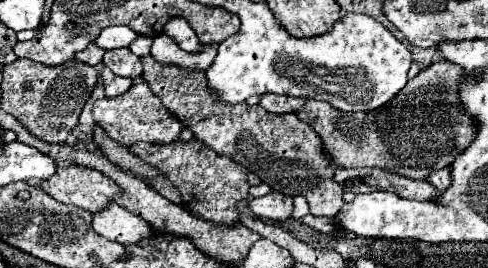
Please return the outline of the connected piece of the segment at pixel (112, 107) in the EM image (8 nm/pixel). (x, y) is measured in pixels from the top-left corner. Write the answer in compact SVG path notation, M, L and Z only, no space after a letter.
M142 79L138 83L134 83L130 87L130 91L126 91L120 97L114 99L100 99L94 103L94 117L96 123L120 145L130 147L138 141L148 141L148 143L172 143L178 139L180 131L184 129L184 125L162 105L160 97L156 97L148 83Z

